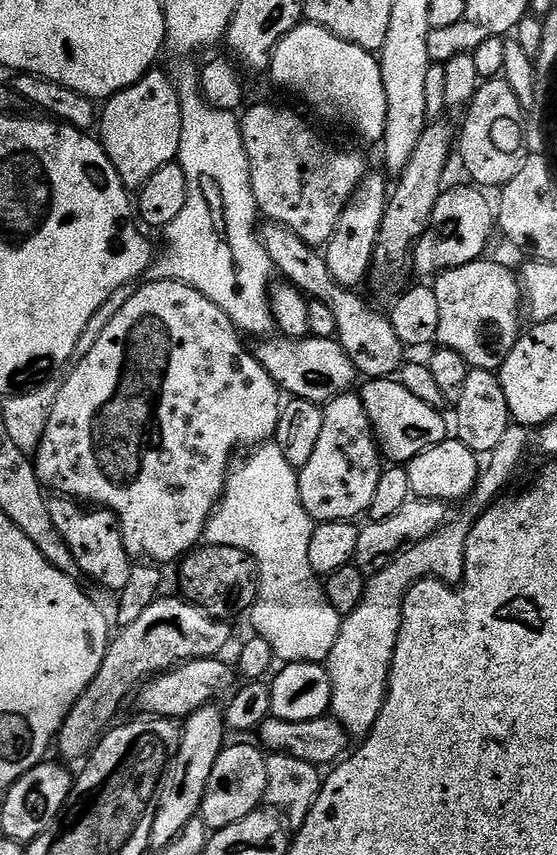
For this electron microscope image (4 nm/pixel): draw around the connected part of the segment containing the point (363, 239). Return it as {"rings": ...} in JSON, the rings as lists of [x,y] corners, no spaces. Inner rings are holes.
{"rings":[[[373,171],[365,176],[360,189],[352,196],[351,202],[342,210],[342,218],[338,218],[338,226],[334,234],[328,239],[326,245],[326,259],[328,261],[328,273],[337,285],[349,290],[359,289],[360,283],[367,281],[372,266],[372,255],[376,249],[376,239],[382,226],[384,211],[388,205],[390,195],[390,180],[383,171]]]}

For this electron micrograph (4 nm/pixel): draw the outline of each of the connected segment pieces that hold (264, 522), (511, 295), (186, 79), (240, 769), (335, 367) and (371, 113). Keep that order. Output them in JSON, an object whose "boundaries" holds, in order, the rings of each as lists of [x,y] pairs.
{"boundaries":[[[[265,442],[255,449],[256,452],[249,458],[245,464],[237,463],[235,467],[229,471],[228,482],[224,486],[224,494],[220,497],[220,503],[216,506],[216,511],[208,520],[207,526],[204,528],[203,539],[208,544],[217,544],[218,546],[230,546],[242,550],[246,554],[250,554],[256,560],[256,568],[260,571],[260,588],[256,592],[256,601],[253,602],[250,609],[250,617],[252,616],[252,628],[259,639],[265,640],[270,646],[273,657],[277,661],[287,662],[290,664],[324,664],[328,659],[330,650],[334,650],[334,642],[338,638],[338,630],[340,629],[340,617],[334,610],[334,606],[330,606],[328,595],[324,593],[324,586],[321,577],[317,576],[315,570],[310,566],[310,538],[312,537],[312,529],[314,521],[310,518],[310,514],[306,514],[306,510],[300,505],[300,491],[298,490],[298,482],[300,481],[297,469],[290,466],[290,462],[286,462],[286,457],[282,455],[282,450],[278,450],[275,442]]],[[[481,258],[435,277],[438,334],[435,343],[458,353],[472,368],[496,372],[522,335],[522,289],[515,271]]],[[[195,71],[186,73],[178,80],[178,91],[182,110],[182,138],[178,163],[182,174],[186,174],[186,206],[178,213],[178,218],[174,218],[174,222],[162,229],[162,236],[168,239],[168,256],[162,257],[161,260],[159,257],[153,263],[146,273],[147,279],[182,282],[210,298],[210,302],[214,302],[218,310],[227,314],[241,333],[249,332],[252,336],[260,336],[259,338],[267,337],[271,333],[268,331],[273,331],[274,328],[270,303],[270,285],[273,283],[274,269],[264,244],[258,239],[258,209],[250,186],[250,162],[246,158],[242,142],[240,121],[235,111],[223,112],[205,102],[200,94],[200,77]]],[[[229,743],[218,754],[218,762],[214,762],[214,770],[210,770],[210,782],[206,786],[206,794],[200,807],[200,816],[209,830],[230,826],[264,804],[266,756],[253,744]]],[[[309,335],[302,340],[279,338],[263,341],[260,349],[255,349],[254,355],[260,365],[268,371],[270,378],[280,387],[281,393],[298,400],[309,400],[318,405],[325,405],[336,396],[345,395],[348,388],[358,380],[356,367],[350,362],[346,350],[342,350],[339,340],[333,338],[318,338]]],[[[311,22],[297,24],[286,38],[278,42],[272,55],[270,77],[280,88],[288,92],[301,92],[304,100],[320,116],[328,120],[337,120],[340,124],[352,124],[352,128],[364,140],[383,141],[386,130],[386,86],[382,82],[382,70],[379,59],[367,52],[362,46],[346,42],[330,30]]]]}

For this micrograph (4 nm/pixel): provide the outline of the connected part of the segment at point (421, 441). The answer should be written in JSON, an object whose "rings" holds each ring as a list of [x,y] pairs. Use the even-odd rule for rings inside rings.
{"rings":[[[385,378],[383,380],[369,379],[364,389],[358,392],[361,402],[366,406],[366,414],[372,423],[372,434],[383,455],[389,461],[396,462],[400,452],[415,454],[424,451],[432,444],[442,442],[446,438],[444,420],[441,409],[426,406],[400,384],[399,379]]]}

